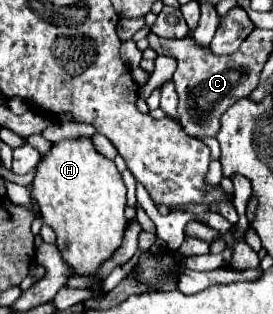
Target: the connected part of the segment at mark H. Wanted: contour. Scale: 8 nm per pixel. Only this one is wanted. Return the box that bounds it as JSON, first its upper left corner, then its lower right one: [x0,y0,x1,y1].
[32,137,126,275]

